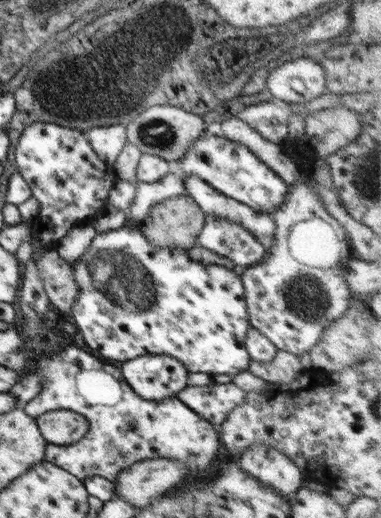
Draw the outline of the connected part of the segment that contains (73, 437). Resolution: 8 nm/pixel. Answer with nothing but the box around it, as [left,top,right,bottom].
[36,410,90,446]

